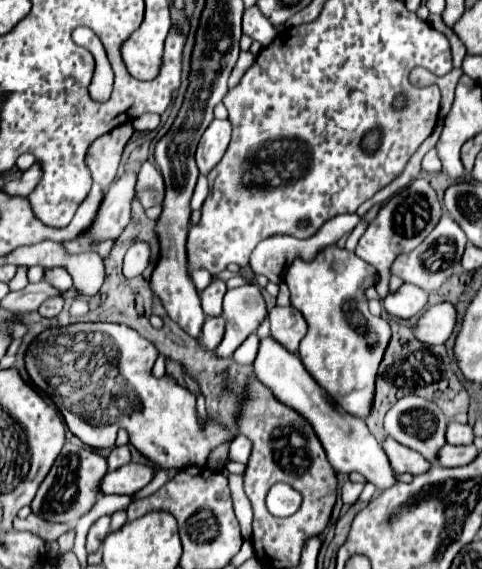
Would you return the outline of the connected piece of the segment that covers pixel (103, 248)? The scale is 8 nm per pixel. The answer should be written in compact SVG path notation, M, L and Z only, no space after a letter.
M106 239L106 241L94 241L92 243L92 251L96 251L102 259L106 259L108 257L108 253L112 251L112 247L114 247L114 241L116 239Z

